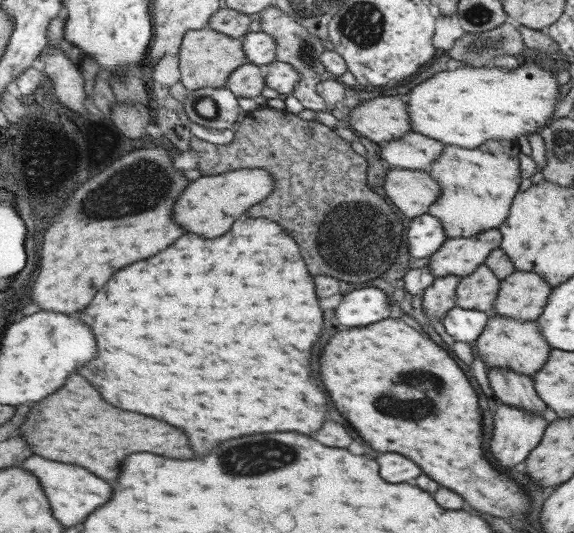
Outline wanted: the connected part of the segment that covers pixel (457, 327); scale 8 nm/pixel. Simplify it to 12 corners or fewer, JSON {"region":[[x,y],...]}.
{"region":[[454,305],[441,318],[458,342],[478,339],[489,314]]}

